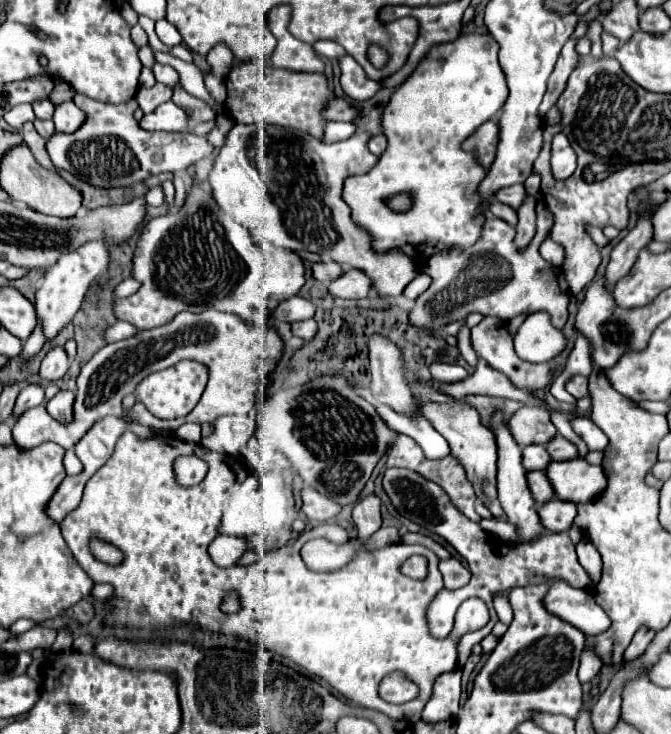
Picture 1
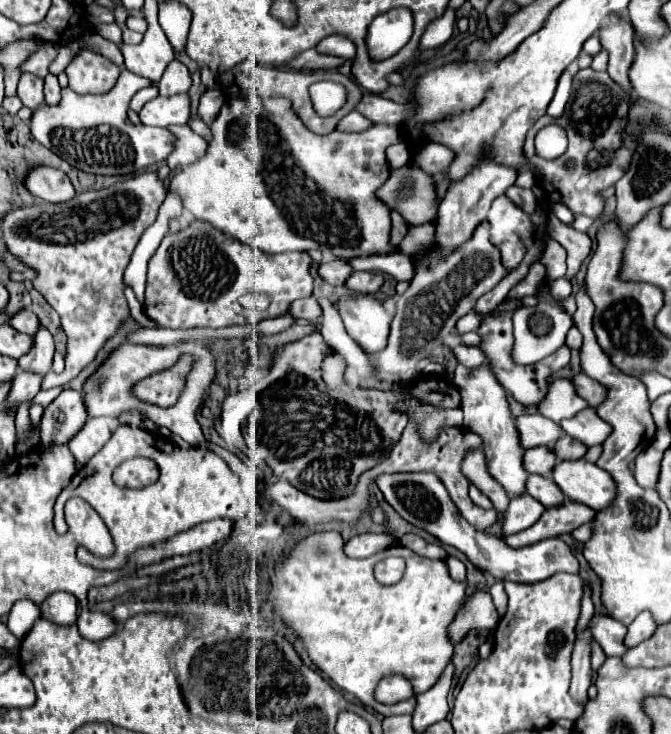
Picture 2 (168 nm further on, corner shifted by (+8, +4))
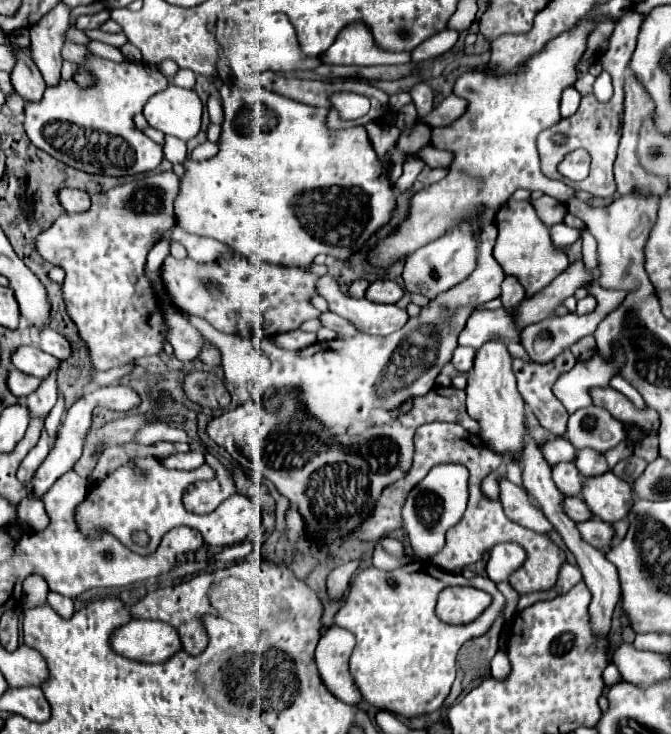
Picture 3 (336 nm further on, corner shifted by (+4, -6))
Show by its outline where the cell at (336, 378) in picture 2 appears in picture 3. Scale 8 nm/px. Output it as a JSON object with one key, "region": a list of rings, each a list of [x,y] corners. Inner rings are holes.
{"region":[[[487,224],[481,232],[477,268],[473,274],[449,292],[433,298],[431,304],[423,308],[421,316],[409,318],[401,330],[389,336],[379,336],[375,340],[371,334],[357,334],[345,340],[315,342],[301,350],[285,350],[273,342],[273,336],[253,338],[259,354],[271,362],[269,372],[255,382],[253,398],[263,408],[279,410],[283,398],[295,392],[299,404],[307,410],[307,414],[311,414],[311,418],[319,418],[327,430],[343,430],[349,428],[353,420],[367,422],[373,408],[395,410],[405,400],[427,394],[427,390],[435,386],[435,378],[441,368],[451,360],[451,354],[457,348],[457,336],[469,314],[475,306],[499,298],[501,294],[505,274],[493,258],[495,238],[497,226]]]}

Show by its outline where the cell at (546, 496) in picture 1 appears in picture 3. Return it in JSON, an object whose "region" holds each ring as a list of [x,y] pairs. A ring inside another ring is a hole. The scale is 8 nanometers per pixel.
{"region":[[[567,496],[565,498],[565,512],[575,522],[583,522],[583,520],[589,520],[593,516],[591,510],[587,508],[587,504],[579,496]]]}

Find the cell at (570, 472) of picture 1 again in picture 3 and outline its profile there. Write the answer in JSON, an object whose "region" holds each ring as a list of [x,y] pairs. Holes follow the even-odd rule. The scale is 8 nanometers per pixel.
{"region":[[[613,472],[587,478],[581,498],[597,518],[609,524],[623,520],[633,506],[633,490]]]}

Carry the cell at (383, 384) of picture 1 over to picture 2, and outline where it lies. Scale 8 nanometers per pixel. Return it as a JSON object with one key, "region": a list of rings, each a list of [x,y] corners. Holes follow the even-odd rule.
{"region":[[[359,294],[355,298],[341,298],[337,306],[347,334],[367,356],[373,356],[387,346],[391,316],[375,296]]]}

